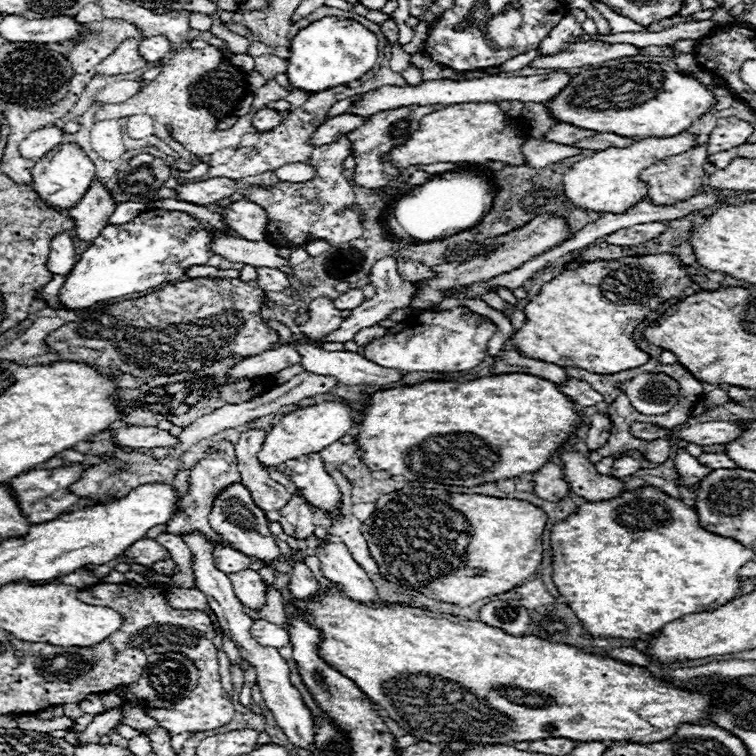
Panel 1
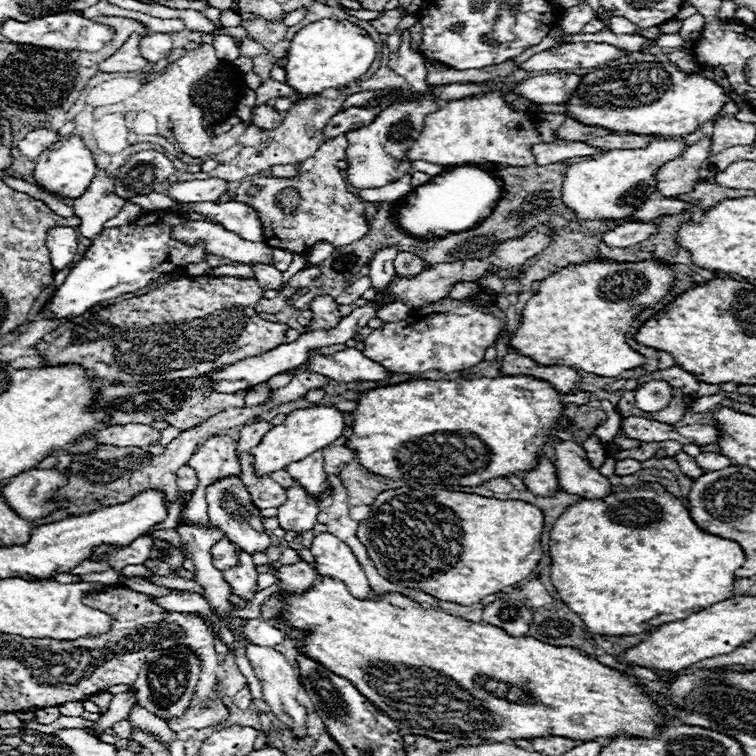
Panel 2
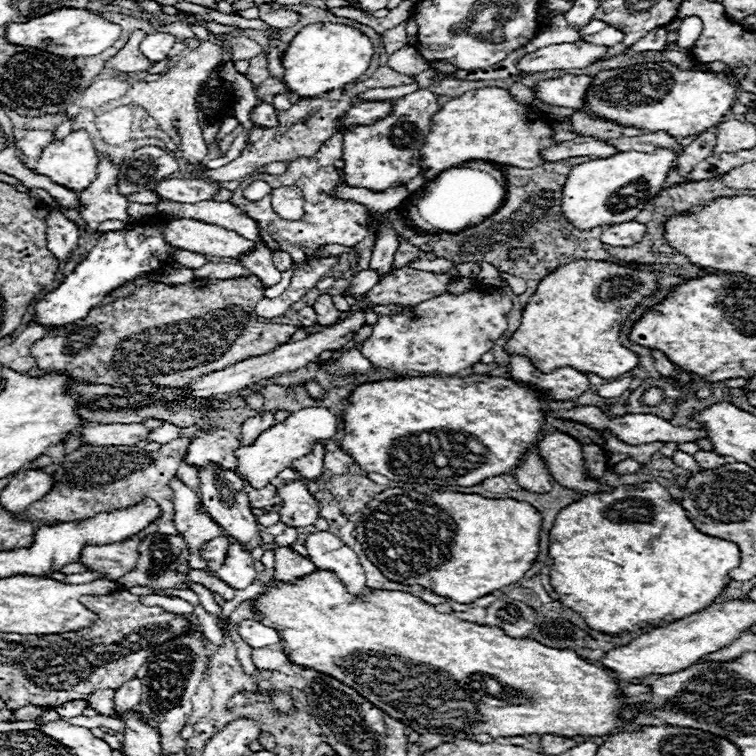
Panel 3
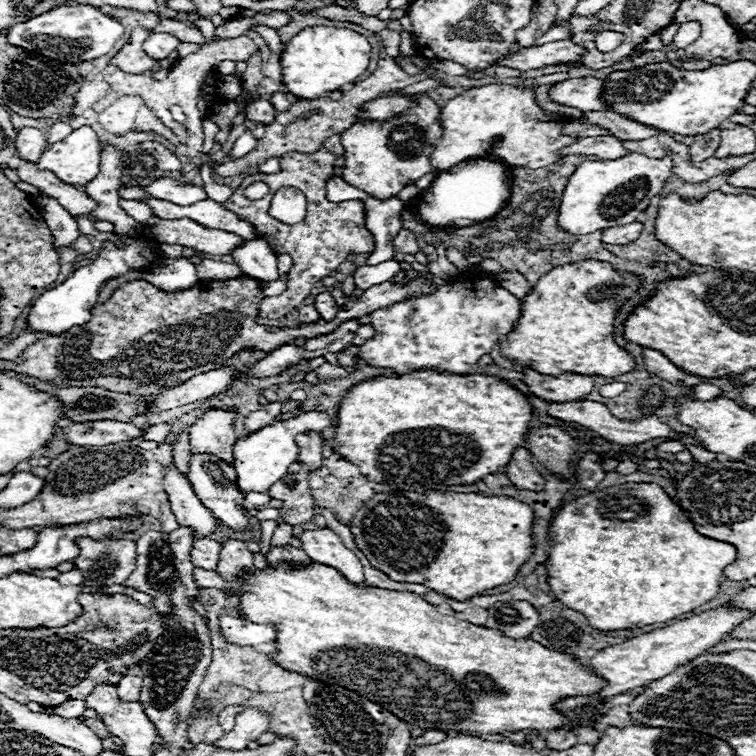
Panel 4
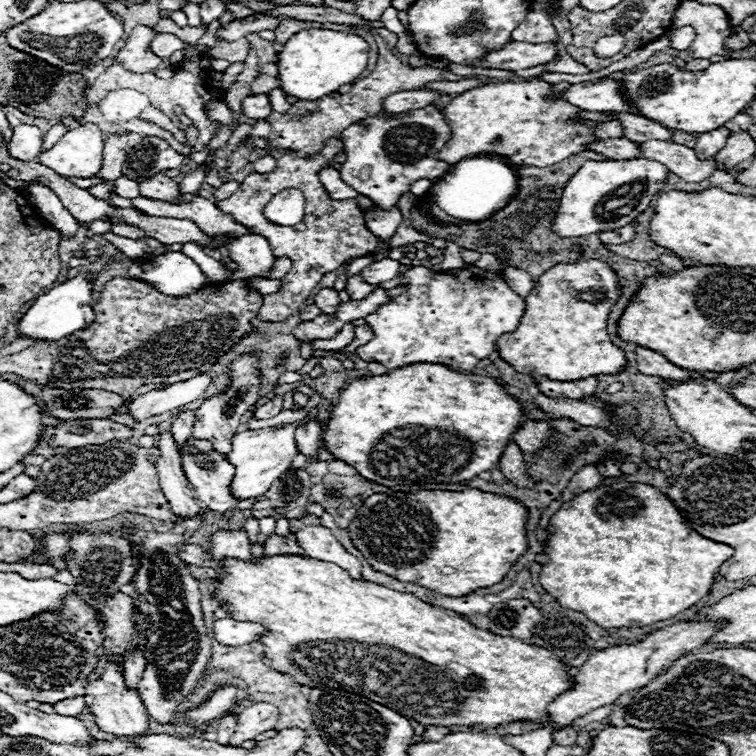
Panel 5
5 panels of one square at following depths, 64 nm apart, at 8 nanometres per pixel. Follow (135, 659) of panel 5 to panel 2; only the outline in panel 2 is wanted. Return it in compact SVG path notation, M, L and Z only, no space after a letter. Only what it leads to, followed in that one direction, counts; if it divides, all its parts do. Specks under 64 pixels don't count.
M120 692L120 694L114 694L112 698L112 704L108 708L108 714L102 714L96 728L98 732L102 734L106 728L110 728L114 722L118 720L128 720L128 714L130 710L136 706L136 698L132 692Z

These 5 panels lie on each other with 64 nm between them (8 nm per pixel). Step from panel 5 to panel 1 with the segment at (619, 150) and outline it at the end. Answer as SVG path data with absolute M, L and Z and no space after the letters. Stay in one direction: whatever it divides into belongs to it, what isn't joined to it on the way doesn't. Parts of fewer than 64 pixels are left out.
M536 138L524 144L524 156L528 158L528 166L534 166L534 168L546 168L548 164L562 162L564 158L576 156L580 152L582 148L578 146L564 146L564 144L536 140Z

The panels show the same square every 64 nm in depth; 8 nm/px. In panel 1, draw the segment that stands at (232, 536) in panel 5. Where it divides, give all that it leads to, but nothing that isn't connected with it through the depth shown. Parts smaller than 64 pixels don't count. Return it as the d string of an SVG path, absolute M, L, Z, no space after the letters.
M240 570L228 574L236 598L252 610L258 610L266 602L266 586L256 570Z

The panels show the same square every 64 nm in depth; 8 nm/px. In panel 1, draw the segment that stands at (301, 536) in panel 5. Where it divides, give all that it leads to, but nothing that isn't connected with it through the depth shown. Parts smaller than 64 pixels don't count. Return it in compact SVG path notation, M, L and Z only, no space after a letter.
M326 540L326 544L318 544L316 558L320 560L322 574L330 582L342 584L346 596L352 596L356 602L364 604L380 600L368 574L356 564L356 560L342 542L334 544Z

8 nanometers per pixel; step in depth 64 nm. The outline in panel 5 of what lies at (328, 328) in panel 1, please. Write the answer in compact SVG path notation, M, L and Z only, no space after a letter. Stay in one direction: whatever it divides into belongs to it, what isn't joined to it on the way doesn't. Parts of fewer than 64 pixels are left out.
M324 288L316 294L316 306L322 310L322 314L334 314L340 306L340 298L338 292L334 288Z

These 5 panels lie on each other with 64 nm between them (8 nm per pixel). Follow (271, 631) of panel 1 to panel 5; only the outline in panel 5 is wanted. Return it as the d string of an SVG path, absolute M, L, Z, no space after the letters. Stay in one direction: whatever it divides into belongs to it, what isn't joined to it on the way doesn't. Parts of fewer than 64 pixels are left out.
M222 618L214 622L214 638L224 646L244 646L254 642L256 634L264 632L266 628L254 622L238 622L232 618Z

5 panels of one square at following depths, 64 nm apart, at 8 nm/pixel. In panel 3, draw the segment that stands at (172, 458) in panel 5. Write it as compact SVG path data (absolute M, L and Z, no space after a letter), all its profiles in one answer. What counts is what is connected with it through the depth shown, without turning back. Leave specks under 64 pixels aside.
M174 476L168 486L174 492L172 502L176 530L184 534L190 548L190 568L204 568L204 560L200 558L198 548L208 538L218 538L224 530L216 522L212 522L212 518L202 510L198 494L190 490L178 476Z

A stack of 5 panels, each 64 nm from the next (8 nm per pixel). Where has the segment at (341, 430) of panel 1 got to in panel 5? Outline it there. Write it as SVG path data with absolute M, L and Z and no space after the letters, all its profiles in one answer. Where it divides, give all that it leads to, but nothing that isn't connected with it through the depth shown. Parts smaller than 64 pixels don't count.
M298 424L282 426L282 428L264 428L264 430L246 430L240 434L234 434L232 438L232 452L226 456L228 462L236 468L230 490L236 500L248 500L248 498L260 498L266 494L270 484L278 480L292 464L296 456L294 446L294 430Z

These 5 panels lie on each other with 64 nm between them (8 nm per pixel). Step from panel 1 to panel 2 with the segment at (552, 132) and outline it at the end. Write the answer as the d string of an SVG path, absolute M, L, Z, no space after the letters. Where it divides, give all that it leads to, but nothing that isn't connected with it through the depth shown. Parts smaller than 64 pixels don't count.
M572 116L566 118L566 122L558 128L556 132L562 140L590 140L590 138L598 138L598 136L606 136L606 134L616 134L614 130L606 130L600 126L586 126L578 120L574 120Z

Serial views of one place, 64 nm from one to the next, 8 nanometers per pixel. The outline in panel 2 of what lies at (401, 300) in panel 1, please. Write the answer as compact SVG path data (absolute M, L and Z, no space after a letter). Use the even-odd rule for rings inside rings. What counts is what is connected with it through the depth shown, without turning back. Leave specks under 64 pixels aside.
M386 246L380 248L376 252L376 256L370 262L370 278L372 278L372 286L376 290L386 290L386 286L390 284L390 280L396 276L394 272L394 258L396 258L396 246ZM378 296L378 298L374 298L370 304L366 304L366 306L362 306L362 308L354 308L354 312L348 314L348 316L344 316L344 318L340 320L340 324L334 326L334 328L316 330L316 332L306 332L306 334L302 334L296 342L280 344L280 346L276 346L274 350L270 350L270 352L266 352L266 354L252 356L252 358L244 358L244 360L236 362L236 364L232 364L232 366L228 366L228 368L222 368L222 370L218 370L216 374L210 376L210 382L212 382L210 388L212 388L214 392L232 394L232 392L238 392L238 390L248 390L248 388L252 388L252 386L256 386L256 384L260 384L260 382L266 382L268 378L272 378L272 376L276 376L276 374L282 374L282 372L286 372L286 370L300 368L300 366L308 360L308 354L310 354L312 350L320 350L320 348L324 348L324 346L334 346L334 344L346 344L348 340L352 340L352 338L356 336L356 332L358 332L360 328L368 326L368 320L376 316L374 304L388 304L388 302L392 302L392 300L382 300L382 298Z

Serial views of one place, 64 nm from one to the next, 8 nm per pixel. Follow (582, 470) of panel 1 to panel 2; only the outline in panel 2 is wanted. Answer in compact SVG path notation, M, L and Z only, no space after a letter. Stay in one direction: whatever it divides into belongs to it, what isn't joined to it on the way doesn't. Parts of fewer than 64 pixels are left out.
M554 440L552 448L556 452L554 468L558 484L582 498L604 498L612 492L612 484L608 478L590 468L590 462L584 450L572 440Z

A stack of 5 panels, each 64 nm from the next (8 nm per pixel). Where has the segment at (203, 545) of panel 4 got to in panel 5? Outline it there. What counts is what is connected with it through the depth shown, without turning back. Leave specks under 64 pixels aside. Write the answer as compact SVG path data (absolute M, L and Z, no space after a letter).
M190 544L190 546L178 548L178 558L182 558L188 564L194 564L194 566L204 566L206 560L210 560L212 556L208 554L206 548L200 548L196 544Z

